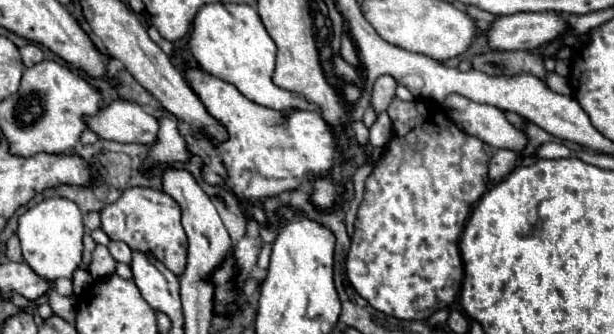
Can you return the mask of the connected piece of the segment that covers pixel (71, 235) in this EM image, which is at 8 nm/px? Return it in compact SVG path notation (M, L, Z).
M47 198L41 204L29 208L19 216L17 236L21 240L21 250L25 262L39 274L47 278L47 282L55 282L59 278L71 278L73 272L81 264L83 252L83 216L75 202L65 198Z

